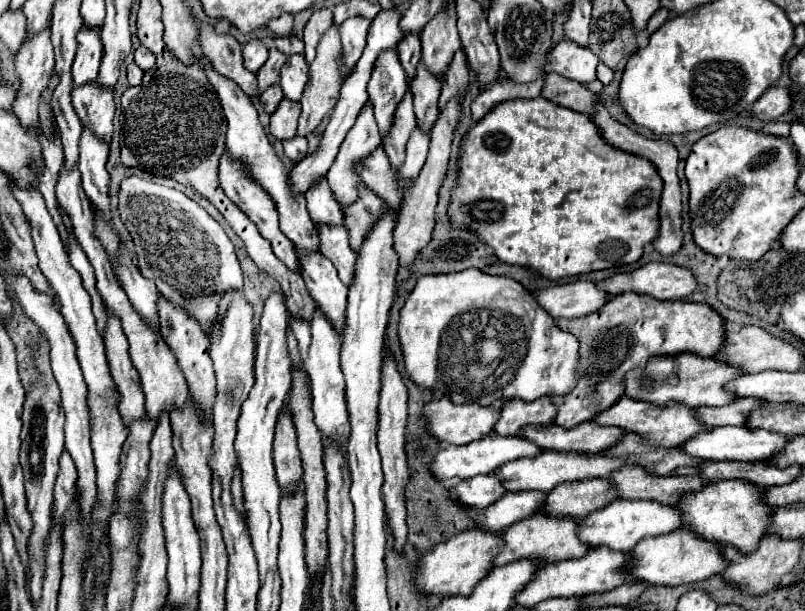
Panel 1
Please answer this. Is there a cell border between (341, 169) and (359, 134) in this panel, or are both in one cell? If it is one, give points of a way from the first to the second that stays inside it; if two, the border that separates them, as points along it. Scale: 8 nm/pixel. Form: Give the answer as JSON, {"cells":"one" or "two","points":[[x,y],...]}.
{"cells":"one","points":[[351,152]]}

